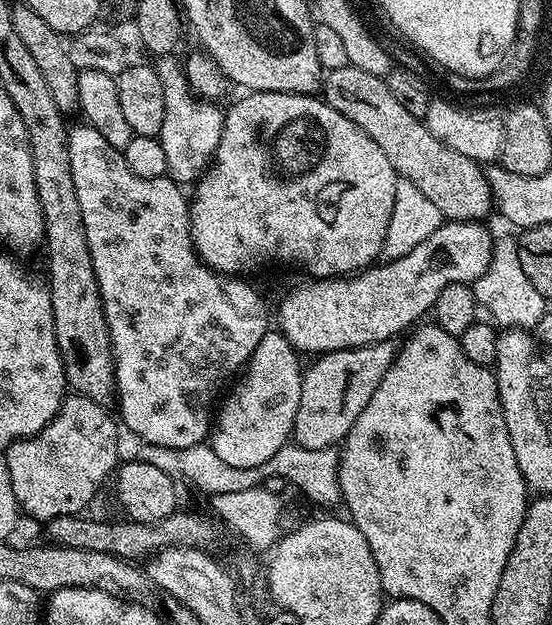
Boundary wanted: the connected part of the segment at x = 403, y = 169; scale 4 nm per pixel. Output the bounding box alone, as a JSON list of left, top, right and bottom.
[320,65,495,222]

